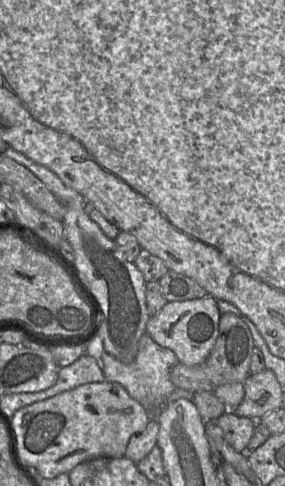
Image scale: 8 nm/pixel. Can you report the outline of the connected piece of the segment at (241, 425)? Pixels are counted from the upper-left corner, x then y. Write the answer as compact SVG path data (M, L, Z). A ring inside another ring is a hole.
M227 410L215 422L221 428L226 441L235 451L247 453L256 420L239 416L234 410Z

